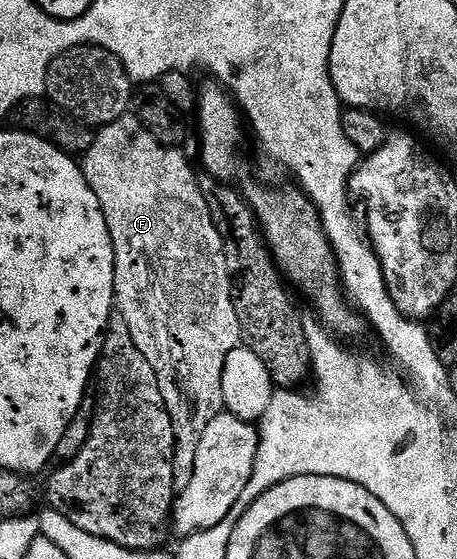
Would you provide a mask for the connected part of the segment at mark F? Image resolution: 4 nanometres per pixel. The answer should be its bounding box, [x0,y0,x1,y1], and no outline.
[81,114,241,493]

